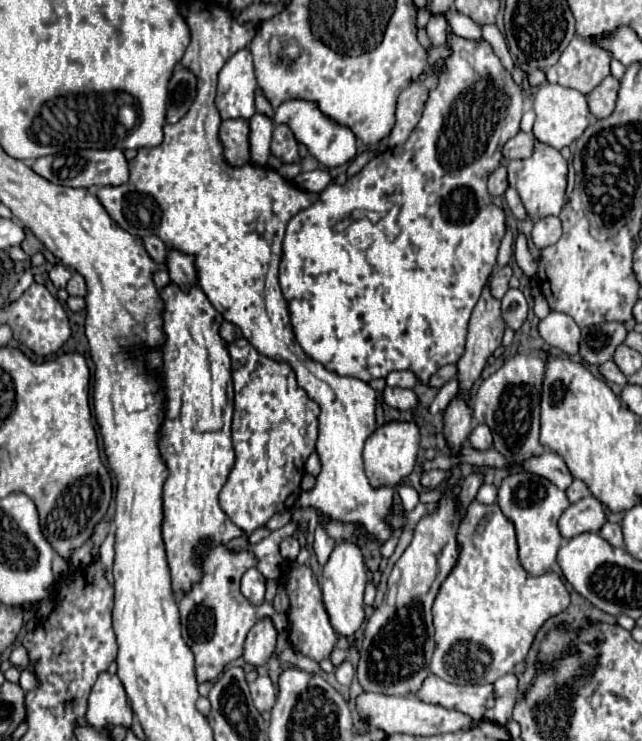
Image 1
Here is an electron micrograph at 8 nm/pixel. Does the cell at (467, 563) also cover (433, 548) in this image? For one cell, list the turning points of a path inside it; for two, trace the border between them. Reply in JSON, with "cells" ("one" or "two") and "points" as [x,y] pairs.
{"cells":"two","points":[[431,607],[439,592],[439,587],[441,587],[447,575],[452,571],[458,559],[459,548],[456,532],[461,519],[465,516],[465,511]]}

